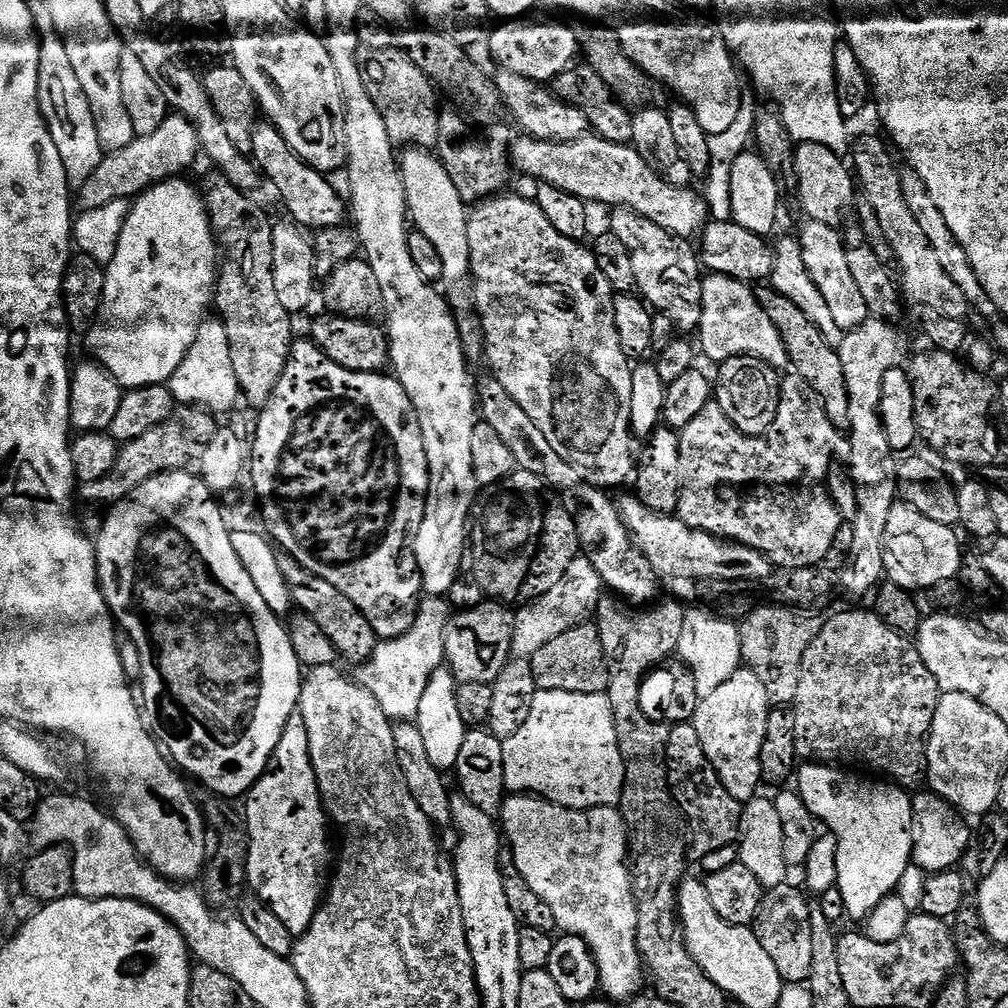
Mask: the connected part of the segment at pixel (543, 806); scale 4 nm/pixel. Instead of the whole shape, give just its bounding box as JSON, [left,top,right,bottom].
[498,794,646,1002]

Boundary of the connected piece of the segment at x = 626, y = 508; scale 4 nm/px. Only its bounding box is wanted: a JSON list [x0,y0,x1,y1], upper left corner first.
[618,494,774,582]

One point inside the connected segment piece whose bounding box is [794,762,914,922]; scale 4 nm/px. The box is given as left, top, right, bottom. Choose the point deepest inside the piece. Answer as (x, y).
(872, 822)

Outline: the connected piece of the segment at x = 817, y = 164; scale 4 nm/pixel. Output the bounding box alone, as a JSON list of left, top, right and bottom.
[795,144,858,229]

